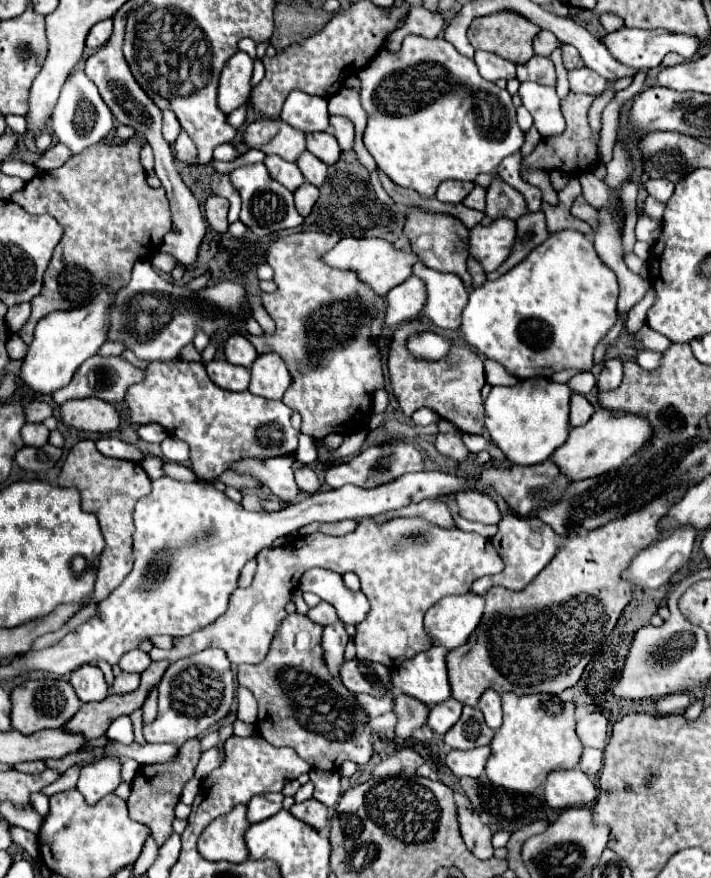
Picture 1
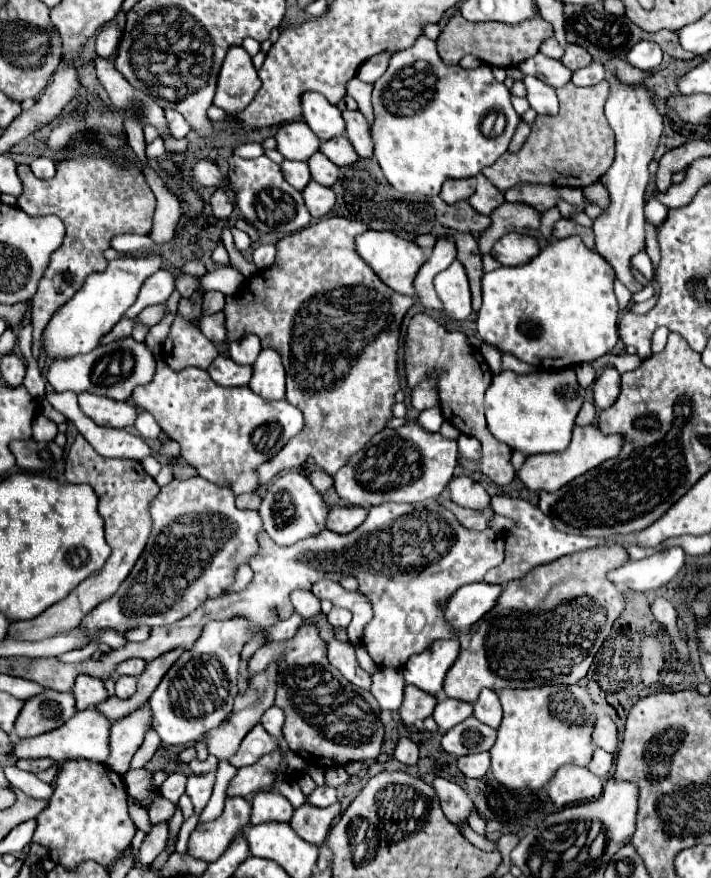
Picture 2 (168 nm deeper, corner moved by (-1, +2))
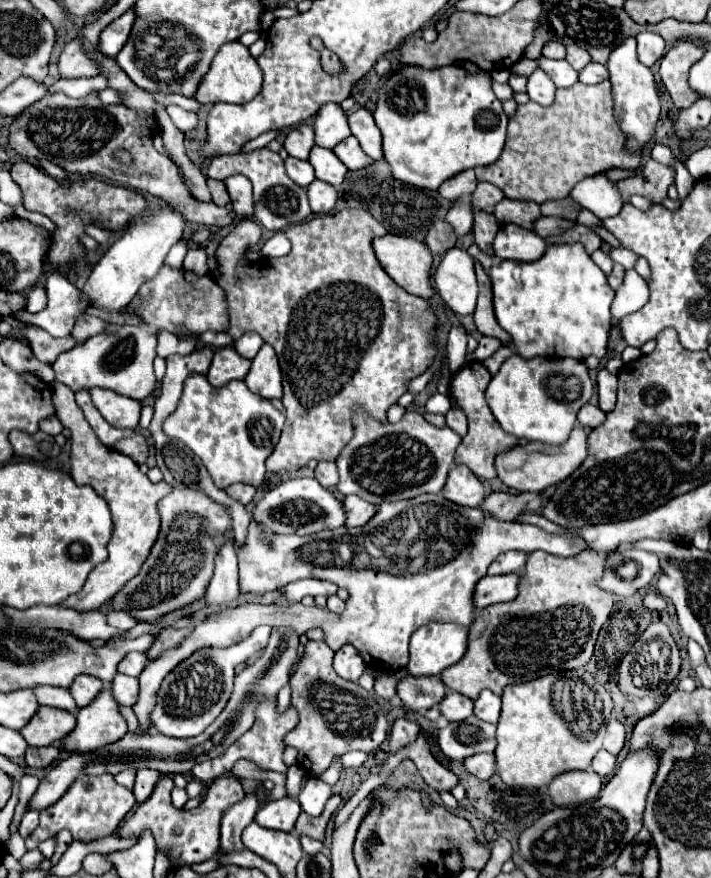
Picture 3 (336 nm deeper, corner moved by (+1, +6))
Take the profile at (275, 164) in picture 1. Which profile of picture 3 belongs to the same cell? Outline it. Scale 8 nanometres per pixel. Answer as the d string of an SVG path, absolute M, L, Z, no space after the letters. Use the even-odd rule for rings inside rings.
M288 157L286 161L286 175L298 183L300 187L308 187L310 181L314 179L314 169L308 161L302 161L302 159L294 159L294 157Z

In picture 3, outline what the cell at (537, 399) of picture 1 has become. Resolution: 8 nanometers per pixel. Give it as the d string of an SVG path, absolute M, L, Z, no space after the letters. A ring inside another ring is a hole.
M512 355L492 377L486 389L486 403L506 433L560 447L568 441L576 425L576 413L590 401L592 391L594 385L588 369L578 359L522 359L520 355Z

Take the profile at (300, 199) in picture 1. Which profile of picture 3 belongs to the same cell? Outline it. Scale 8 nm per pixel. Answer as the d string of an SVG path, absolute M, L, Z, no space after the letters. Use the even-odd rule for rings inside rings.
M314 179L306 191L312 213L328 213L336 205L336 189L320 179Z

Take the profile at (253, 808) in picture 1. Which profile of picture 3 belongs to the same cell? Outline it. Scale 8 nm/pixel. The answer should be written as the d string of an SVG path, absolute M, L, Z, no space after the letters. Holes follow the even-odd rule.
M284 797L276 801L264 801L256 813L256 823L276 831L292 831L300 815L300 803L296 799Z

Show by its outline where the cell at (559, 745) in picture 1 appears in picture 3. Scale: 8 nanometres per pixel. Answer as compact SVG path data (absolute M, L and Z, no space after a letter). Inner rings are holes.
M584 669L564 675L544 675L540 679L508 685L502 693L502 713L498 721L496 769L510 787L542 787L564 771L586 771L594 755L602 749L606 729L604 701L608 691Z

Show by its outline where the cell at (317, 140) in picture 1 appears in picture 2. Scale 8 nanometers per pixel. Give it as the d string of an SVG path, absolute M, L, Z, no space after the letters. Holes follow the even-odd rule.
M342 135L342 137L336 137L334 141L324 141L320 145L320 151L332 161L336 163L338 167L346 167L346 165L352 165L356 163L360 157L358 153L354 151L354 147L350 145L350 141Z

